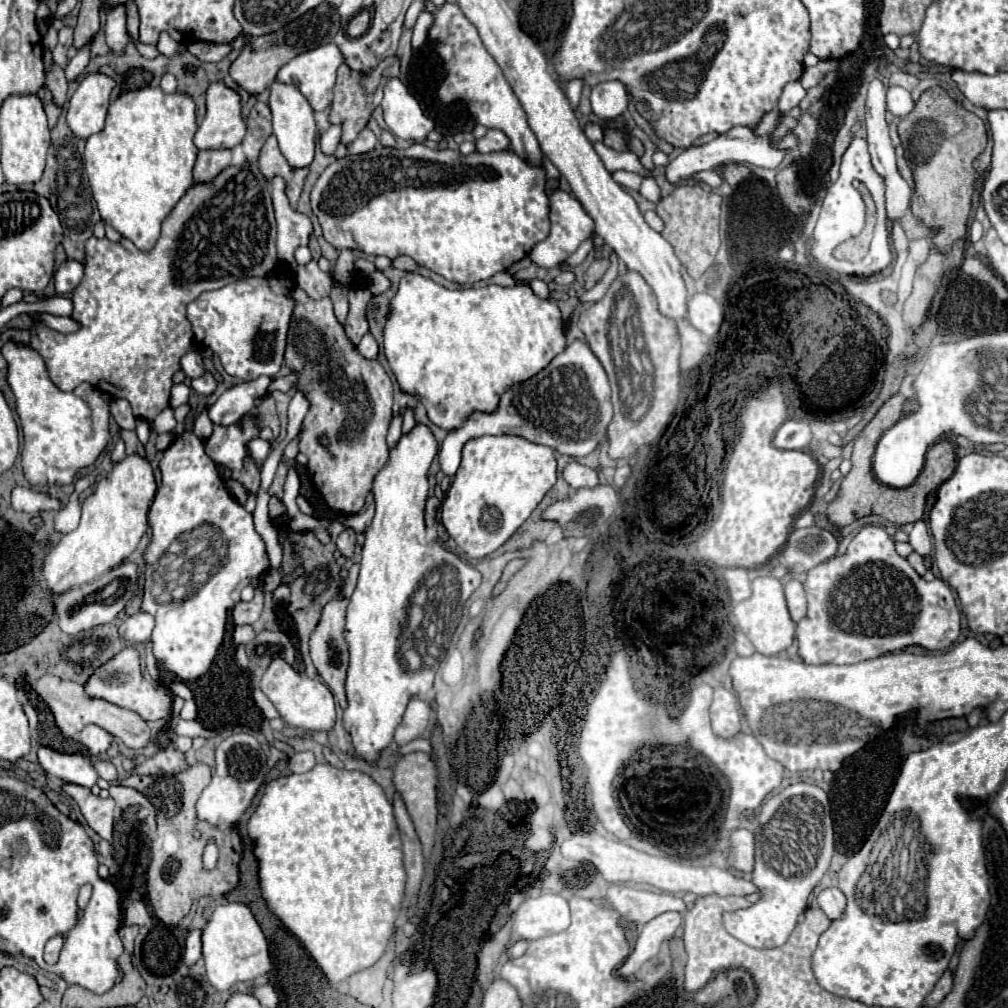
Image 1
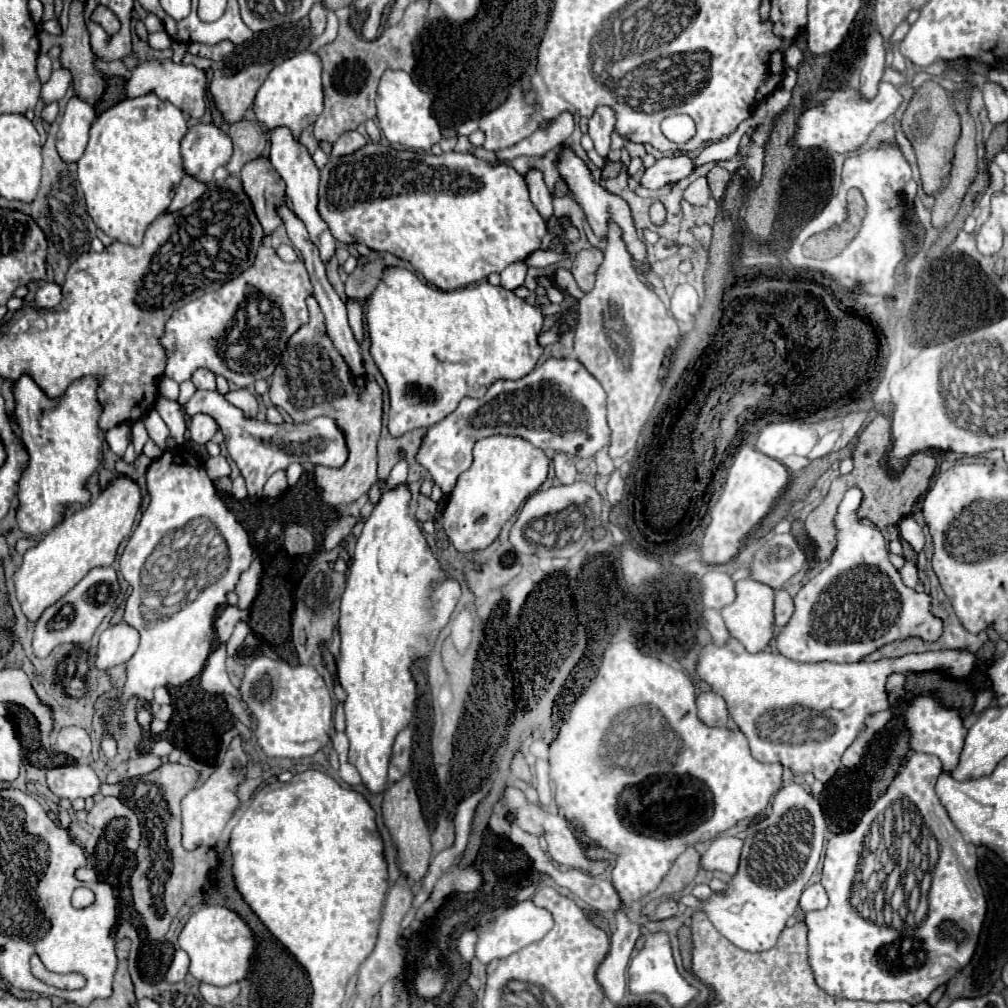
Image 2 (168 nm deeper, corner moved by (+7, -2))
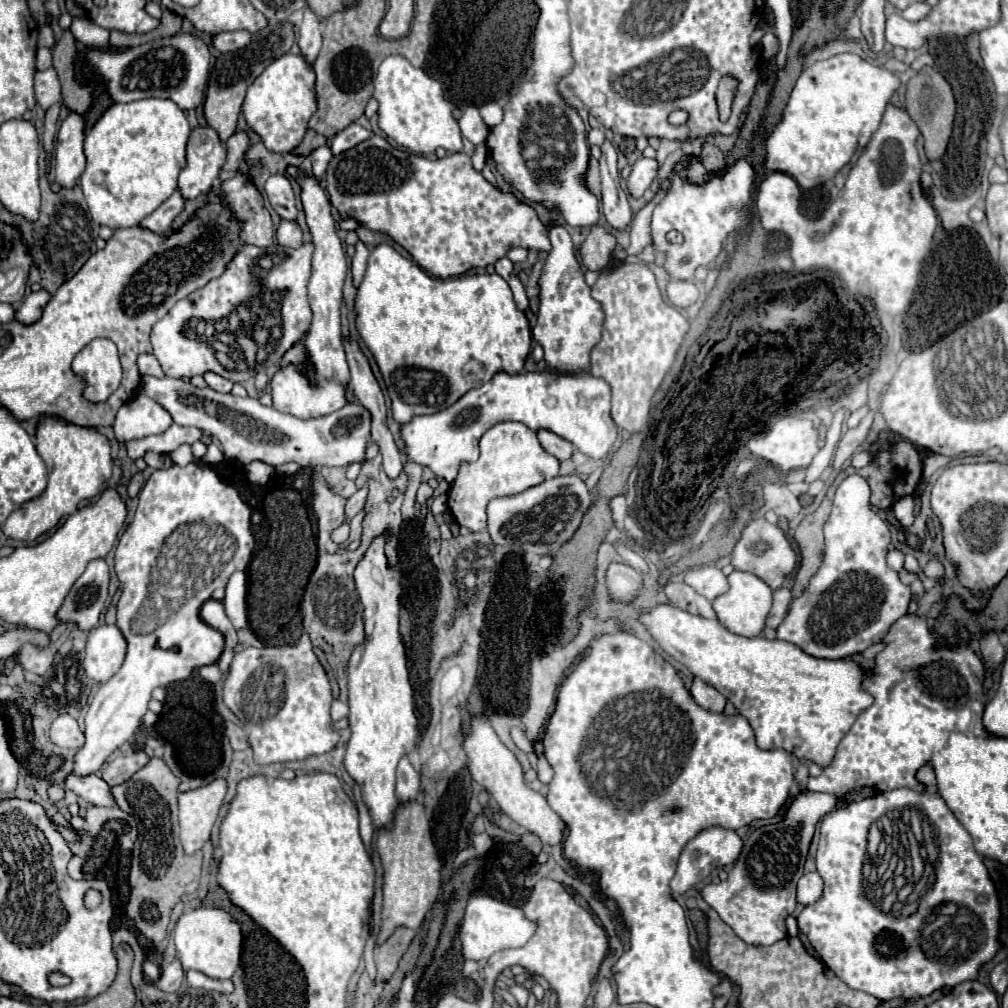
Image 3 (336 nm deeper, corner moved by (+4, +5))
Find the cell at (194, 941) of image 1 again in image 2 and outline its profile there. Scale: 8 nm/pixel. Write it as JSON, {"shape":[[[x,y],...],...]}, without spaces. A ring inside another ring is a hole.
{"shape":[[[177,949],[175,951],[175,957],[173,957],[171,965],[169,965],[169,971],[167,971],[165,979],[169,983],[181,983],[185,979],[185,975],[187,975],[187,967],[189,967],[187,953],[183,949]]]}

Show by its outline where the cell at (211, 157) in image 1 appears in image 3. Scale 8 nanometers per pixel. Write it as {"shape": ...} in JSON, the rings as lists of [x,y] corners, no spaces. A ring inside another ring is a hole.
{"shape":[[[176,190],[148,218],[142,220],[142,226],[156,230],[156,232],[166,232],[170,228],[170,224],[184,212],[184,206],[186,206],[186,198],[180,194],[180,190]]]}

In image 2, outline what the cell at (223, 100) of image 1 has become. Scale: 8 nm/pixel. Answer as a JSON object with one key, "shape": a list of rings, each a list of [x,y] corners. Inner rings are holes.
{"shape":[[[199,123],[187,131],[181,141],[185,173],[193,179],[211,185],[217,167],[227,165],[231,157],[231,139],[213,123]]]}

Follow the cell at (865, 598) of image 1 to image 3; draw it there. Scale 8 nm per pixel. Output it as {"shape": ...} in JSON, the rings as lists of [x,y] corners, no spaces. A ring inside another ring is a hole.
{"shape":[[[854,474],[836,490],[834,508],[824,524],[826,560],[812,576],[802,596],[794,598],[784,622],[776,628],[778,640],[800,646],[816,658],[848,658],[880,642],[890,626],[908,612],[910,586],[902,584],[898,572],[886,564],[890,530],[870,510],[870,486]]]}

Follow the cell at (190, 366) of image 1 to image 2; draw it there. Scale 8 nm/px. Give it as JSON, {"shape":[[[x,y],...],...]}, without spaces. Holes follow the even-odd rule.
{"shape":[[[197,369],[193,373],[193,383],[197,389],[207,389],[207,391],[217,391],[217,385],[215,385],[215,375],[207,369]]]}

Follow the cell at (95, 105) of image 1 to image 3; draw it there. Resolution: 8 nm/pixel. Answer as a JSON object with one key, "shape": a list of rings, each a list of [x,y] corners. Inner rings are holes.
{"shape":[[[70,112],[60,124],[56,136],[56,180],[62,186],[74,186],[84,172],[86,156],[82,150],[84,142],[84,116]]]}

